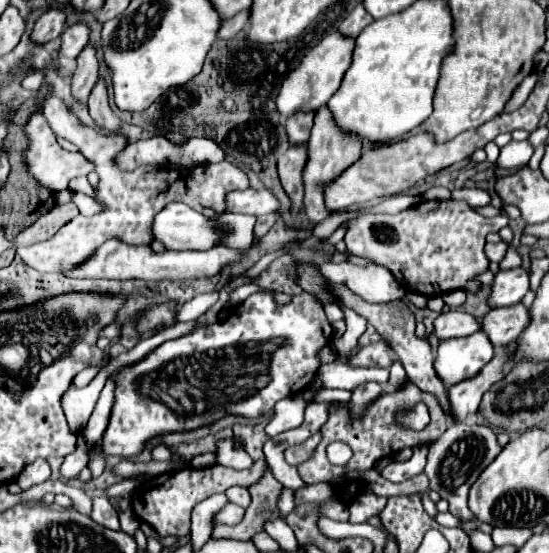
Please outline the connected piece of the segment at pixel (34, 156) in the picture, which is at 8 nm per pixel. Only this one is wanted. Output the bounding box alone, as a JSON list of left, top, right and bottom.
[23,112,93,192]

